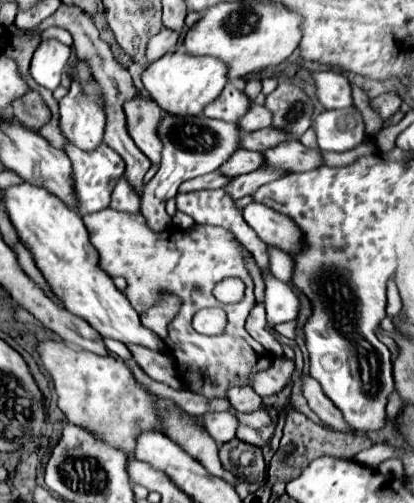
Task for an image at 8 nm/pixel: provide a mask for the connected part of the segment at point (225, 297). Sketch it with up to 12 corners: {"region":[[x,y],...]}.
{"region":[[223,279],[215,287],[221,303],[243,299],[243,281]]}

